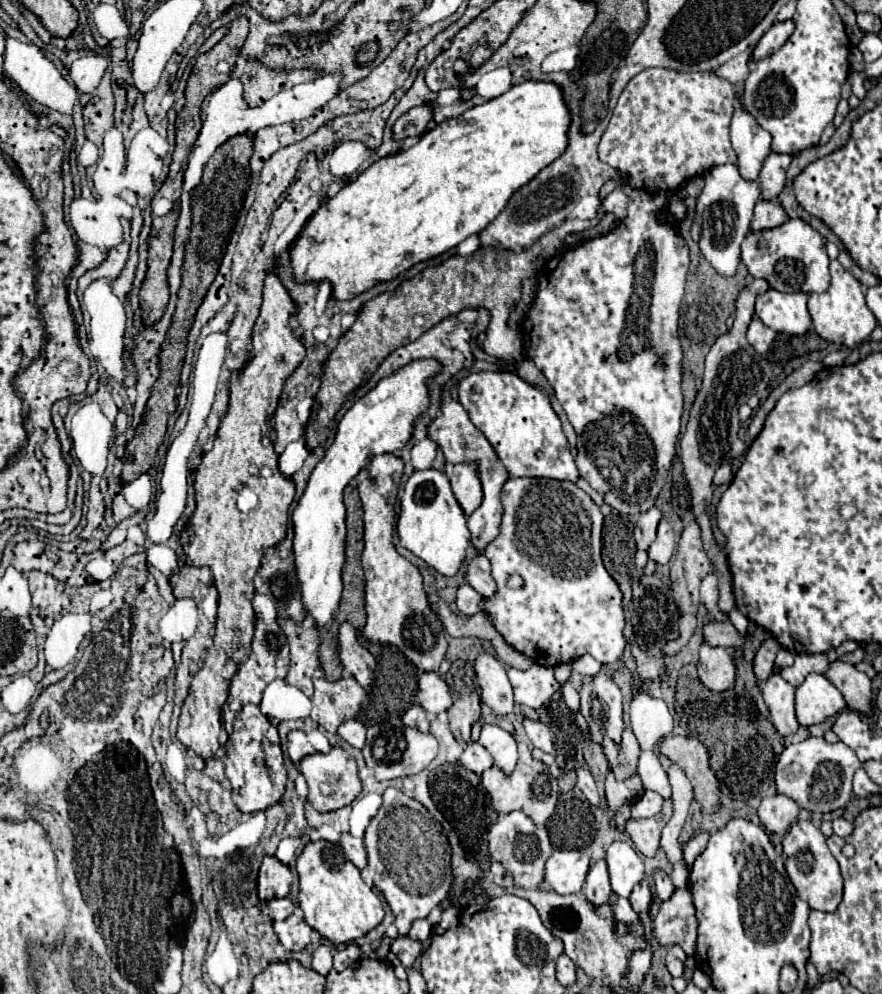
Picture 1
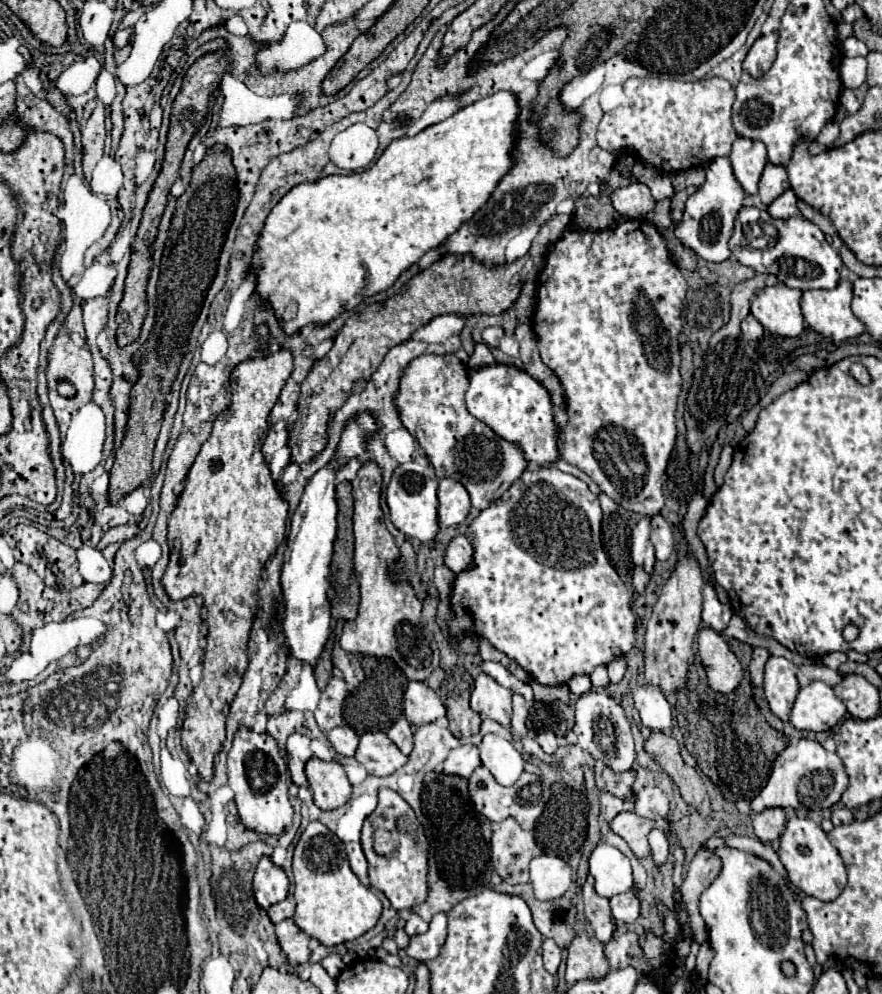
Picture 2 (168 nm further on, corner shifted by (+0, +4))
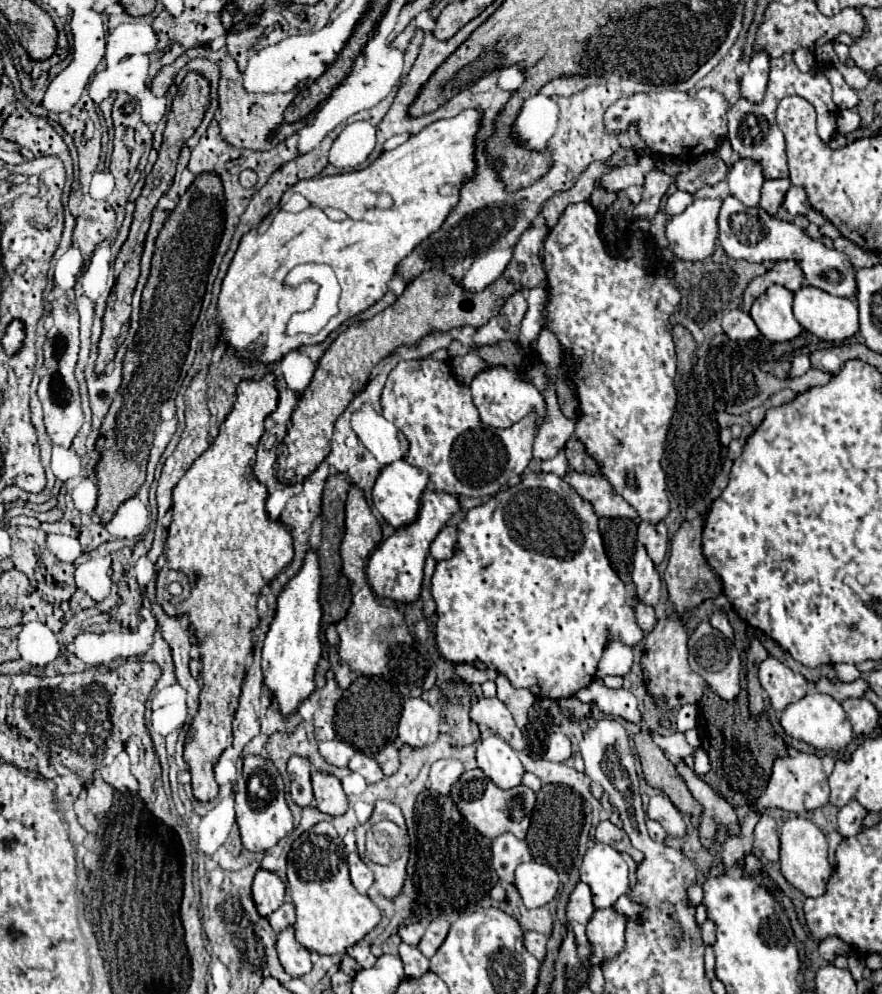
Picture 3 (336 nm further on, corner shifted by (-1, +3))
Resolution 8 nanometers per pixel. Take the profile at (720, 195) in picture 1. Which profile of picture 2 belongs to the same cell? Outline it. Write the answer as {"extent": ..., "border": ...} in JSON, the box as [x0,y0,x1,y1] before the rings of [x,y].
{"extent":[675,158,747,262],"border":[[[715,158],[707,166],[707,180],[705,180],[705,184],[699,186],[697,192],[691,194],[687,198],[687,202],[685,202],[683,218],[681,218],[679,224],[675,224],[677,240],[685,248],[693,250],[703,260],[709,260],[709,262],[723,262],[723,260],[727,260],[731,256],[727,242],[731,238],[735,216],[743,208],[745,200],[747,200],[747,194],[743,192],[743,188],[735,180],[729,158]]]}

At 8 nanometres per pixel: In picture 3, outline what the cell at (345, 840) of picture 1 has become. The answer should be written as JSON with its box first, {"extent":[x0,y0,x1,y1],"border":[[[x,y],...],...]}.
{"extent":[348,851,374,893],"border":[[[356,851],[348,855],[348,865],[350,865],[350,879],[352,879],[354,887],[356,887],[360,893],[366,893],[366,891],[370,889],[370,885],[374,883],[372,871],[370,871],[368,865],[358,857]]]}

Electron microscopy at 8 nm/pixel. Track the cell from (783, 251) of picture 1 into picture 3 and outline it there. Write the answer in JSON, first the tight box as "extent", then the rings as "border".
{"extent":[718,197,854,299],"border":[[[728,197],[722,203],[718,215],[718,239],[726,255],[732,259],[744,259],[750,263],[762,261],[796,261],[804,275],[804,285],[818,287],[830,295],[854,299],[854,267],[848,255],[828,249],[820,239],[812,239],[804,229],[790,221],[782,221],[776,215],[766,213],[762,207],[746,207],[742,201]]]}

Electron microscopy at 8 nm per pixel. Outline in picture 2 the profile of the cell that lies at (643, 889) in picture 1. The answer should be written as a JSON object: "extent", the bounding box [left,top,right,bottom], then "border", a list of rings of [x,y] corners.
{"extent":[609,890,639,926],"border":[[[633,890],[613,896],[609,900],[609,906],[611,906],[611,914],[613,914],[613,920],[617,922],[617,926],[631,924],[639,916],[639,898],[635,896]]]}

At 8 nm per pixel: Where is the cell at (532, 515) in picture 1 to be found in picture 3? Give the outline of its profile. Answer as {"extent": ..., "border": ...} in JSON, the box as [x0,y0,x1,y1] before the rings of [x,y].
{"extent":[432,471,644,699],"border":[[[528,471],[518,485],[508,487],[506,491],[492,497],[488,503],[474,507],[466,513],[466,519],[458,525],[458,551],[454,553],[452,559],[440,561],[436,565],[436,571],[432,577],[432,597],[438,605],[438,609],[436,609],[436,615],[438,615],[436,643],[438,643],[438,651],[442,653],[444,659],[448,659],[452,663],[474,663],[480,659],[486,667],[496,669],[498,673],[508,677],[508,681],[514,687],[524,687],[524,689],[530,689],[534,695],[550,697],[550,699],[562,699],[562,697],[574,695],[576,691],[580,691],[582,687],[586,687],[594,681],[598,661],[602,657],[604,645],[610,635],[618,637],[622,643],[626,643],[630,647],[636,645],[644,635],[636,623],[634,607],[626,595],[626,587],[620,581],[620,577],[616,575],[616,571],[610,567],[610,561],[606,557],[602,535],[598,531],[598,515],[594,513],[590,503],[586,503],[586,499],[582,499],[564,481],[564,477],[554,475],[554,473]]]}

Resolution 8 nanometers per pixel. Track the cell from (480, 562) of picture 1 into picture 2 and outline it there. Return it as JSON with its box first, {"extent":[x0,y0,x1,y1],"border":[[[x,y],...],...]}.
{"extent":[443,536,473,574],"border":[[[453,536],[445,548],[445,558],[443,558],[445,566],[457,574],[471,566],[471,558],[473,558],[473,548],[469,540],[465,536]]]}

